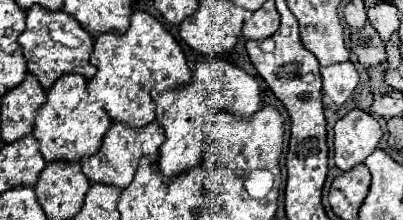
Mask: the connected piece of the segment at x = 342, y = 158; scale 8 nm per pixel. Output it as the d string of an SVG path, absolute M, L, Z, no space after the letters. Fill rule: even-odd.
M354 108L334 126L334 162L340 170L366 160L382 138L380 124L364 110Z

